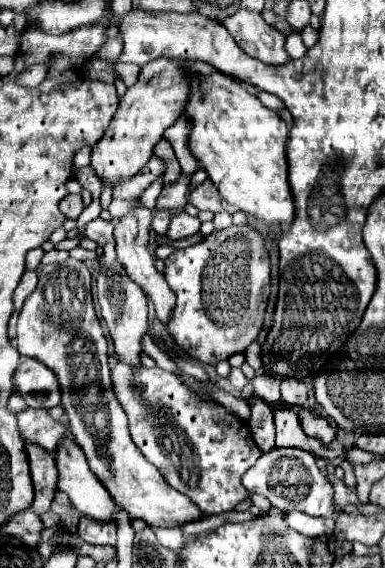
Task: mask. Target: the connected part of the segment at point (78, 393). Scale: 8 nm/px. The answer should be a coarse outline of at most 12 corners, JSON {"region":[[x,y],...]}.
{"region":[[45,265],[17,351],[47,365],[91,471],[131,518],[201,511],[135,447],[91,275]]}

